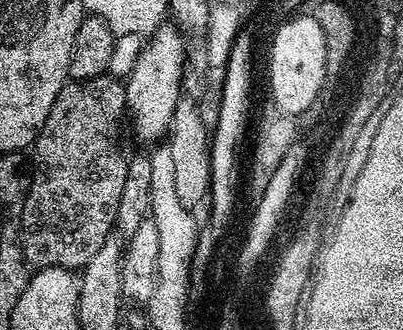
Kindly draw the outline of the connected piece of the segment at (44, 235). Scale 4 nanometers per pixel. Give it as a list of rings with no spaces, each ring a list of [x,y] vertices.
[[[110,74],[88,80],[71,80],[57,94],[53,110],[49,110],[49,118],[45,118],[29,149],[27,193],[23,199],[23,212],[17,221],[17,243],[28,265],[36,269],[82,269],[112,233],[115,211],[121,202],[121,190],[125,190],[127,177],[125,155],[119,149],[119,123],[122,120],[124,123],[126,112],[127,89],[124,81]]]

